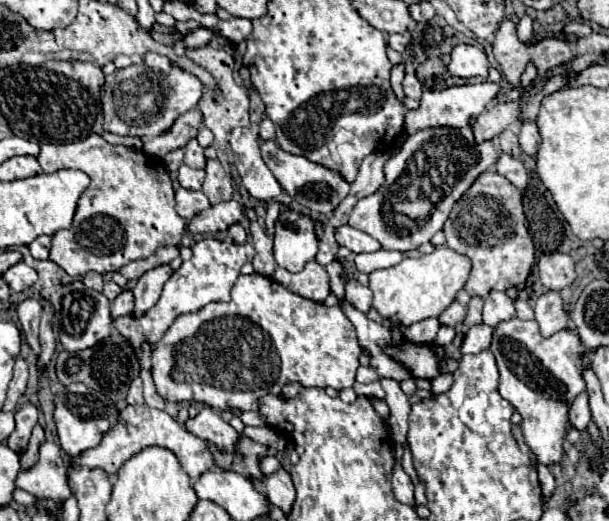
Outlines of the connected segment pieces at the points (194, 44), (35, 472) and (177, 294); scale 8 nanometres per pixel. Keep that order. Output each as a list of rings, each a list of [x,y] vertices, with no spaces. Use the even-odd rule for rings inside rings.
[[[200,27],[200,29],[190,31],[190,33],[182,39],[182,43],[184,43],[186,49],[198,49],[198,47],[206,47],[212,37],[214,37],[214,31],[212,31],[212,29]]]
[[[46,441],[40,447],[40,461],[30,471],[20,471],[18,489],[44,499],[70,499],[72,487],[68,483],[68,471],[60,455],[60,445]]]
[[[202,239],[192,247],[192,251],[194,251],[192,259],[184,261],[182,267],[172,273],[172,277],[164,285],[164,291],[162,291],[158,303],[150,311],[146,311],[144,317],[126,315],[126,317],[114,321],[116,329],[126,339],[130,339],[136,353],[140,351],[140,343],[144,339],[154,345],[166,333],[166,329],[172,325],[172,321],[178,315],[198,311],[212,301],[230,301],[230,289],[236,283],[242,265],[250,263],[256,255],[256,249],[250,243],[234,245],[234,243],[224,243],[218,239]]]

